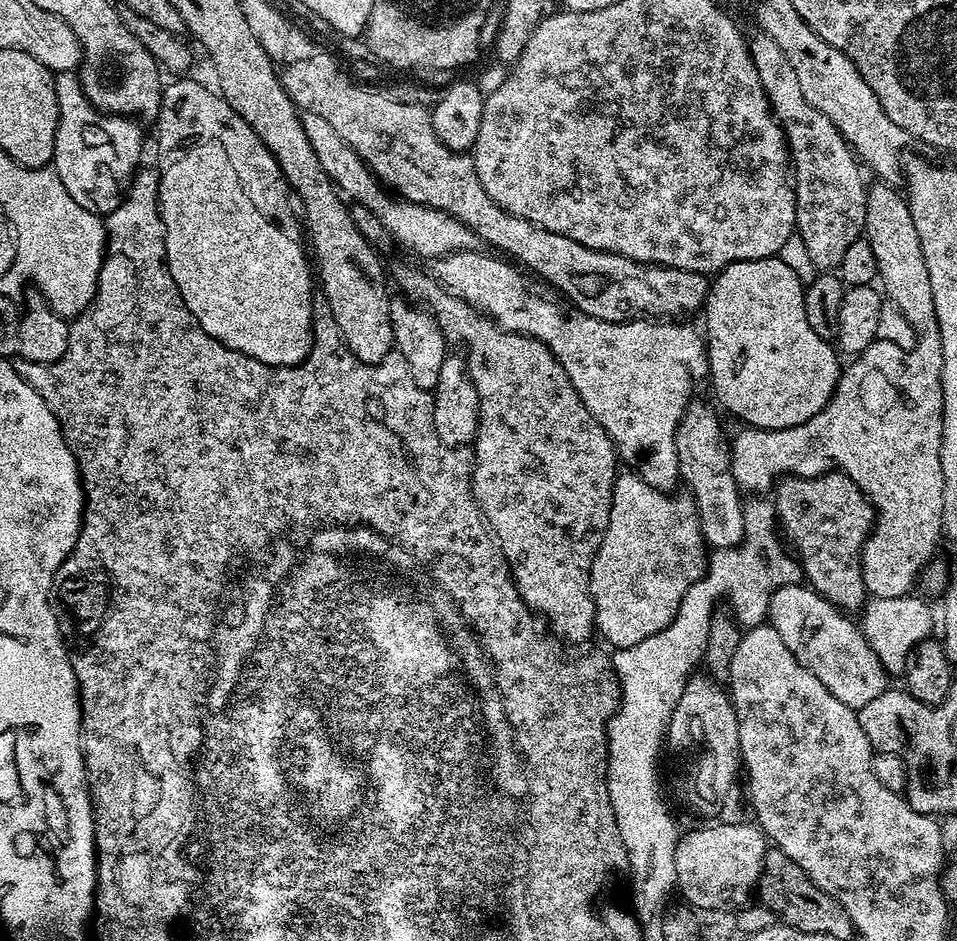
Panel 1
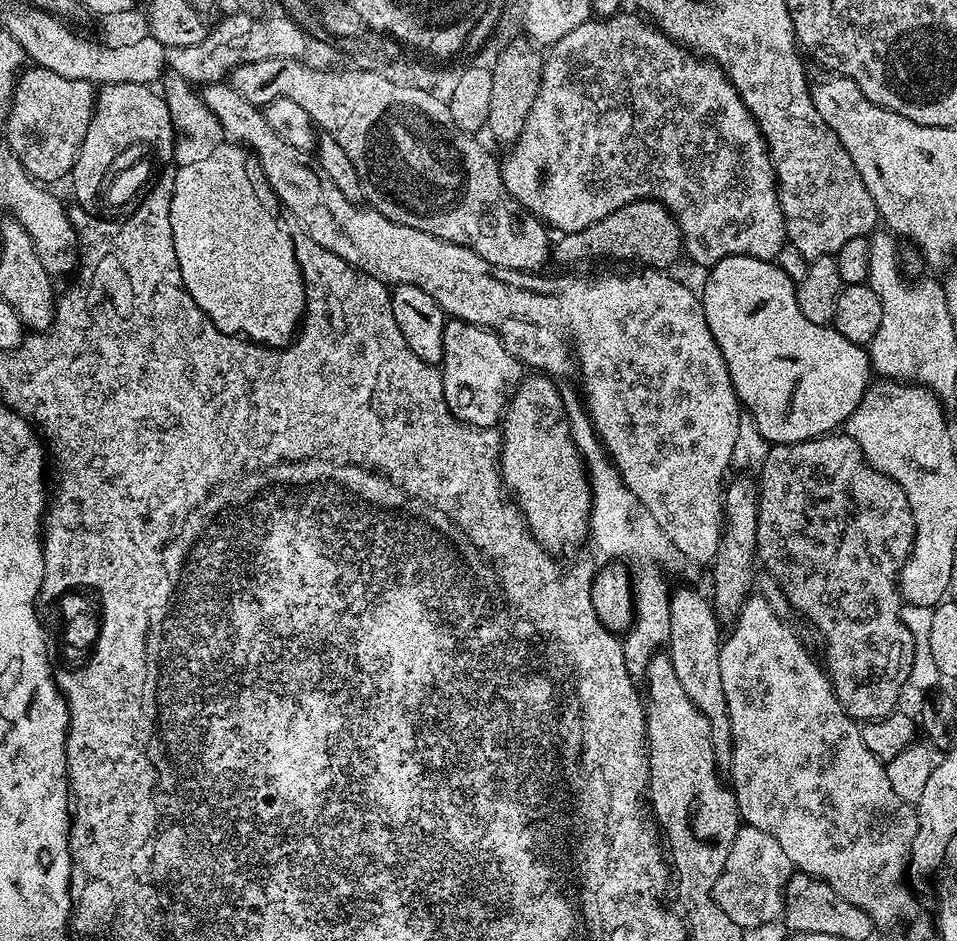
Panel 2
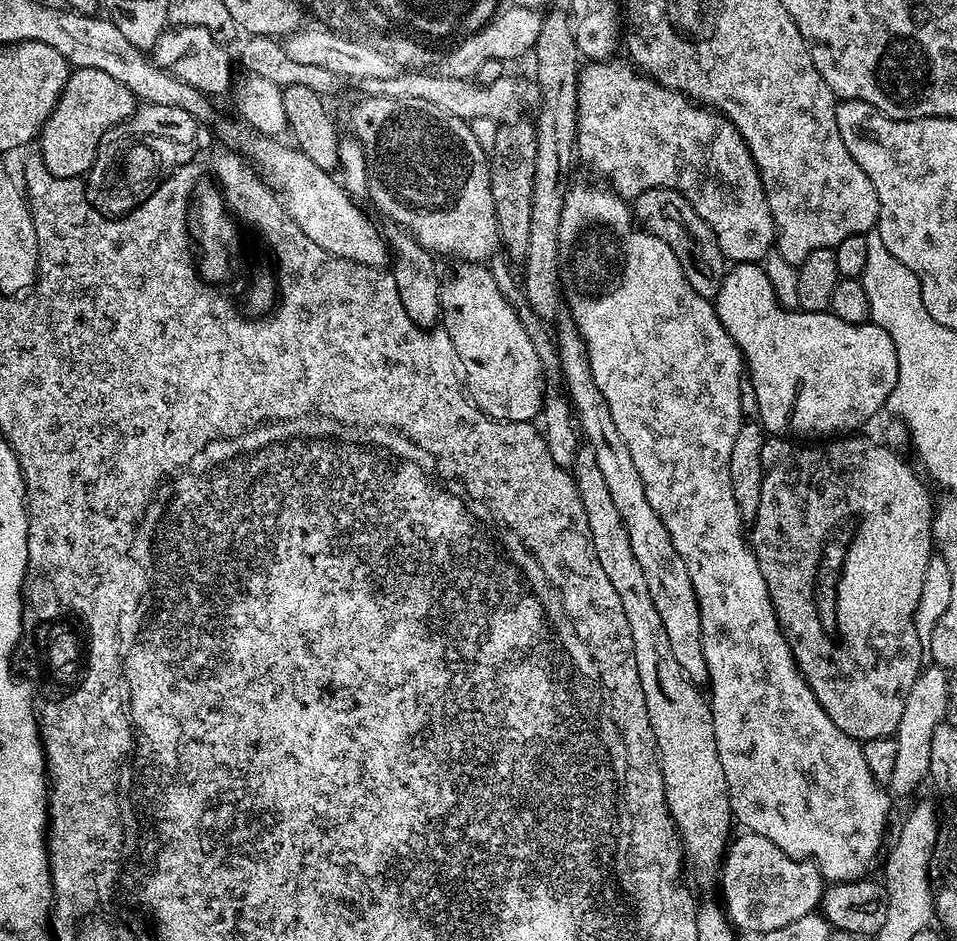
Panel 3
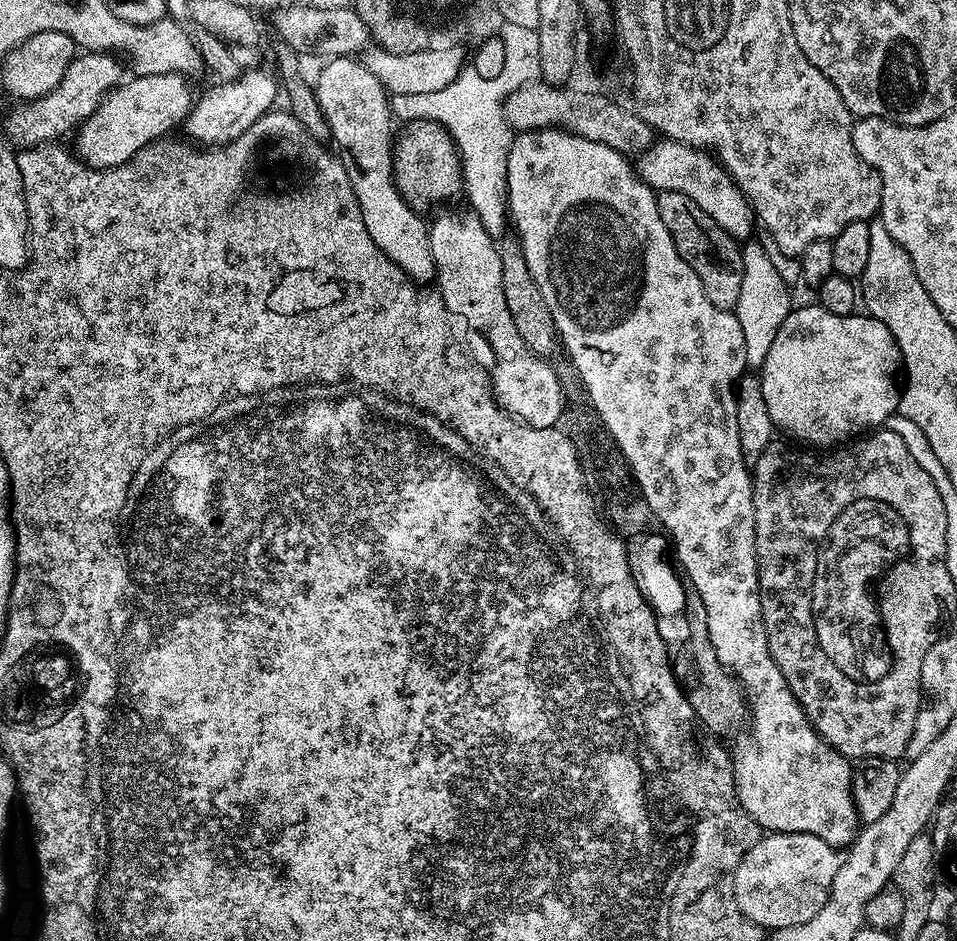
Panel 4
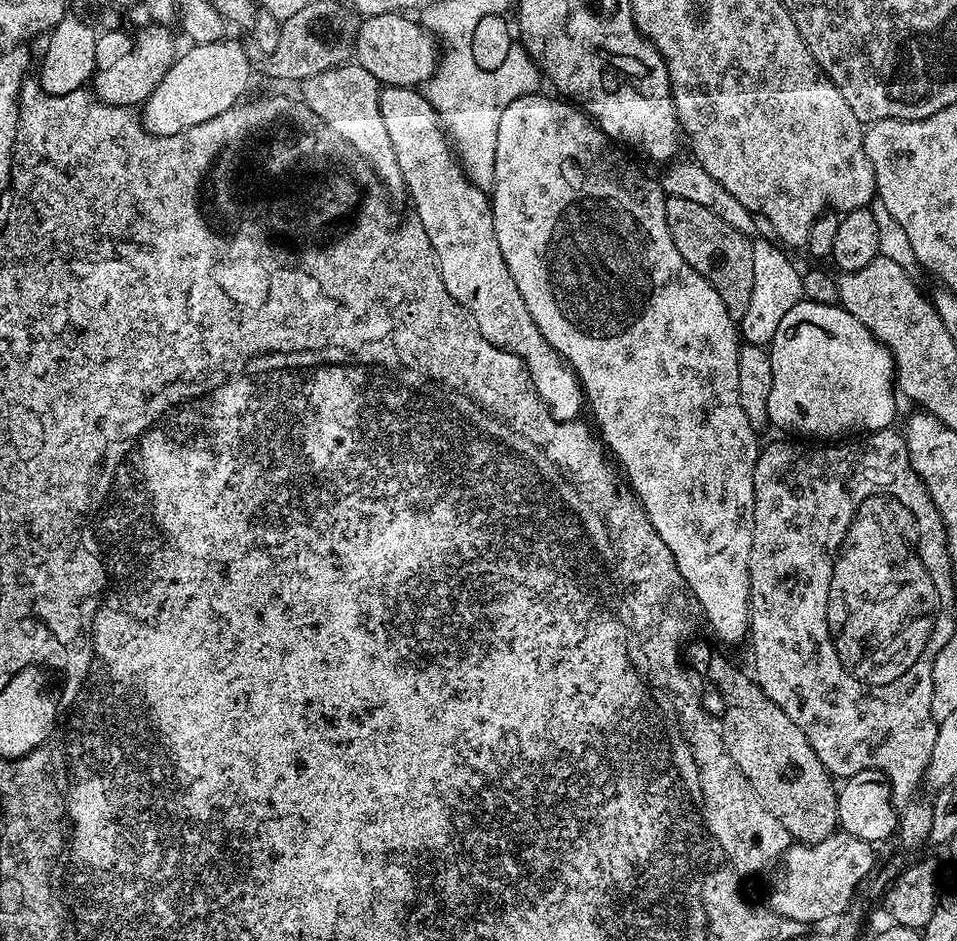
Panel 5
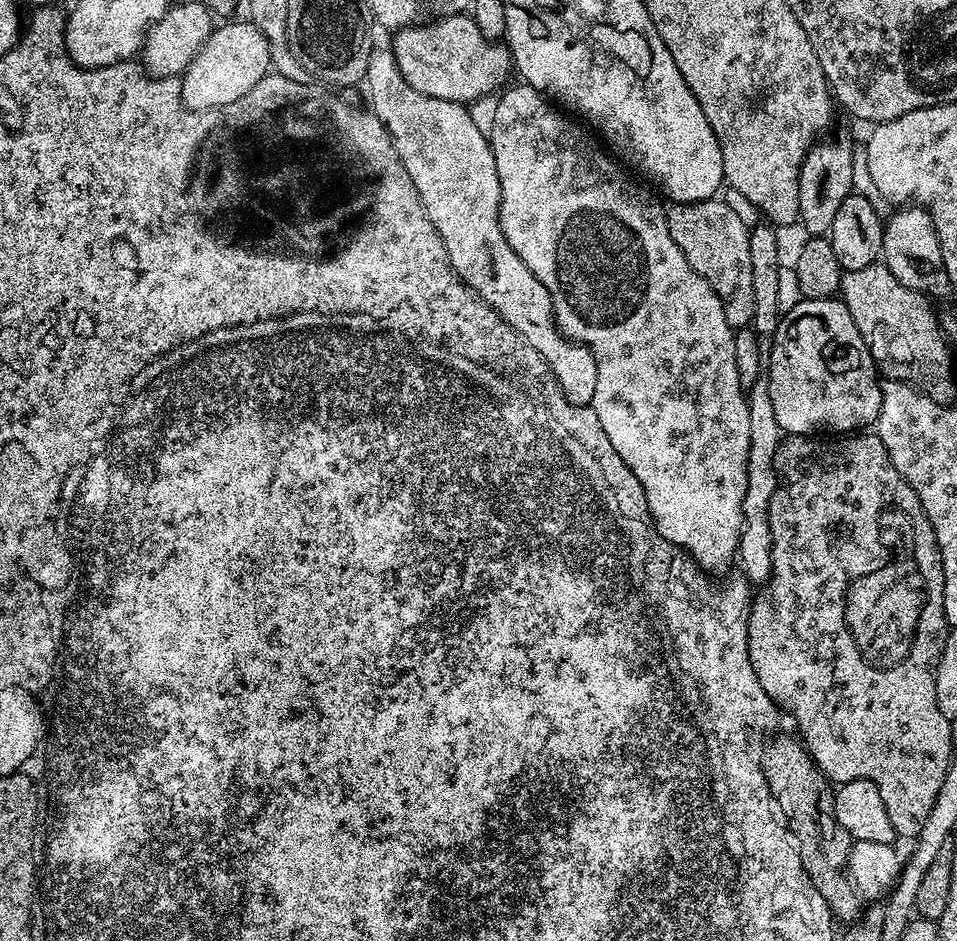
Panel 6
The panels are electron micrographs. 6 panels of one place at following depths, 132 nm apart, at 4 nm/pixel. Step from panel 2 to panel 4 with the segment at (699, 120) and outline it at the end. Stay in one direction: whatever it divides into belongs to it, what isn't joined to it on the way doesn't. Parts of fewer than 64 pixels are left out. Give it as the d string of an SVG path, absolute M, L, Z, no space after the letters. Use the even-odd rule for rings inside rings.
M657 139L635 161L634 167L641 180L647 182L654 190L660 192L681 192L686 198L694 198L726 234L735 240L747 241L753 234L752 227L757 227L758 221L752 211L750 202L742 194L742 190L730 178L730 174L711 152L703 148L692 148L677 140Z

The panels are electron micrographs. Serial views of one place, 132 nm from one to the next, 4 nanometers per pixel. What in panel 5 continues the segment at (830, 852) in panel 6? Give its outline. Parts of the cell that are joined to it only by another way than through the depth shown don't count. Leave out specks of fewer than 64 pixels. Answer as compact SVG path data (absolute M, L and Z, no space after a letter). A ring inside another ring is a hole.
M691 644L686 648L687 663L690 668L692 663L691 671L708 683L708 689L702 692L702 703L719 727L726 754L730 754L734 766L754 786L754 794L762 798L762 806L786 826L793 841L817 844L831 836L838 828L838 784L826 766L822 766L818 754L814 754L814 746L810 746L806 734L766 698L747 671L735 668L708 644Z

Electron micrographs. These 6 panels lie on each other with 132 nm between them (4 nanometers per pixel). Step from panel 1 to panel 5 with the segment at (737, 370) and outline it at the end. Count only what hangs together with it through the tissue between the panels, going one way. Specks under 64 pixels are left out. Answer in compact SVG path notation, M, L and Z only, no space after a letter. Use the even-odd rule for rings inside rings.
M800 300L779 323L770 353L773 385L769 418L773 425L785 428L785 433L832 442L861 430L870 433L893 427L898 392L894 387L892 355L839 303Z

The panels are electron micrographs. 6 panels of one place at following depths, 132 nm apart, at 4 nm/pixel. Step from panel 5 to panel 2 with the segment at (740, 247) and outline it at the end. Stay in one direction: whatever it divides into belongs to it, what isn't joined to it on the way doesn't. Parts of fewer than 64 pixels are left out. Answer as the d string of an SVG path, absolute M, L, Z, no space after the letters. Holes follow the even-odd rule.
M635 200L608 214L594 226L586 226L586 230L565 232L559 237L564 248L576 248L576 256L580 260L641 260L641 265L657 270L668 270L676 259L681 259L684 238L680 235L680 227L676 224L671 212L657 200Z

